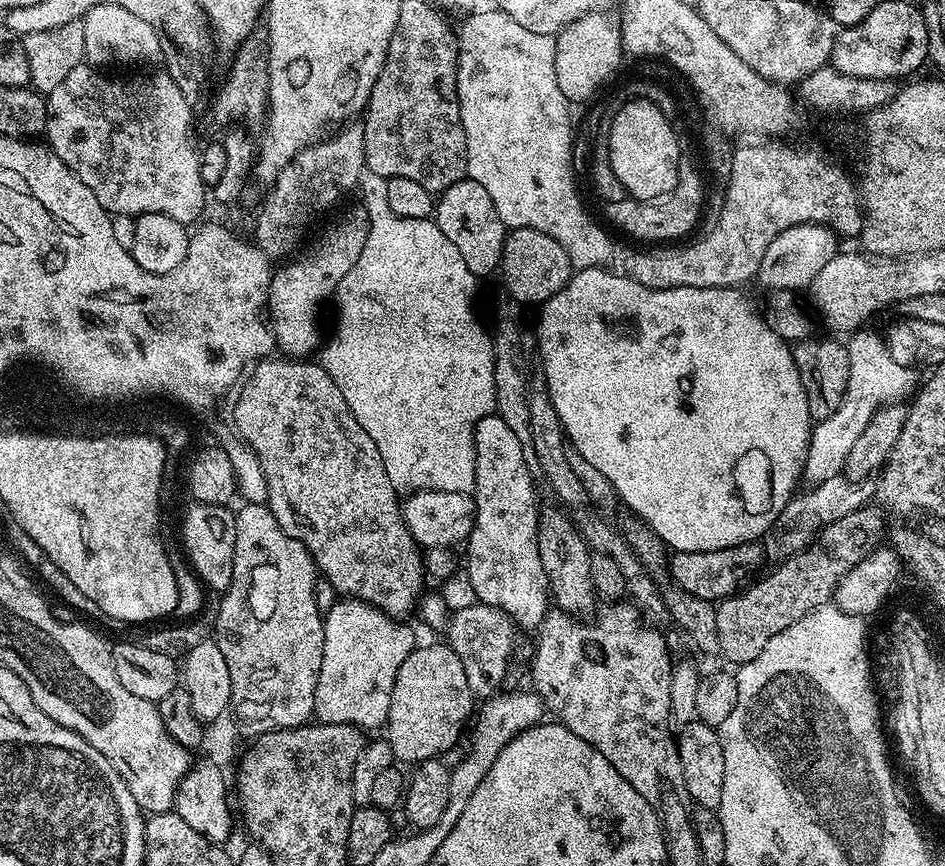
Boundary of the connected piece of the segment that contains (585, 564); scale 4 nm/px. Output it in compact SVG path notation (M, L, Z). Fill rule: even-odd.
M561 507L540 508L538 518L538 554L542 558L542 570L548 575L551 599L557 609L565 613L584 612L596 604L596 584L592 581L593 553L579 527L572 525L567 511Z

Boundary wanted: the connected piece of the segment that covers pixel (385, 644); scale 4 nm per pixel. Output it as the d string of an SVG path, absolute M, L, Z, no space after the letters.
M340 598L324 616L324 649L318 686L314 690L314 716L321 724L352 724L358 729L383 729L388 722L391 691L407 656L418 647L418 640L408 622L397 622L380 608L355 598Z

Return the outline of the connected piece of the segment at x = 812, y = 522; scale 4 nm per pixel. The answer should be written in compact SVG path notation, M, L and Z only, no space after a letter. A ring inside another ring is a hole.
M843 475L830 478L826 482L815 485L812 492L801 491L793 495L792 500L782 510L782 514L777 518L767 533L768 552L776 558L787 558L795 556L797 552L808 547L815 541L819 531L825 524L832 524L838 518L846 518L846 514L856 512L858 509L865 507L868 500L873 499L874 488L868 482L849 482Z

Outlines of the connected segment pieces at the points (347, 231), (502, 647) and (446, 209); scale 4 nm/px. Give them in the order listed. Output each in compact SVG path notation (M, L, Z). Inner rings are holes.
M363 219L344 220L333 228L328 228L320 236L320 241L301 260L288 264L277 271L272 278L272 289L268 292L267 315L276 338L276 348L288 358L308 358L312 351L322 344L320 332L316 329L316 311L324 299L331 297L336 287L350 274L362 246L366 244L367 223Z
M474 603L465 608L457 608L449 615L446 625L446 644L452 648L454 654L462 662L462 668L465 670L466 681L472 691L473 697L487 698L497 695L500 683L504 680L504 675L508 672L508 663L512 660L512 647L516 644L517 625L513 624L512 617L508 616L502 610L498 610L489 604Z
M471 178L454 182L454 186L439 193L434 204L434 219L438 230L442 230L442 234L454 242L458 254L462 254L466 266L470 266L477 278L484 278L491 272L493 275L499 269L506 226L500 221L490 194L486 194L486 186Z

